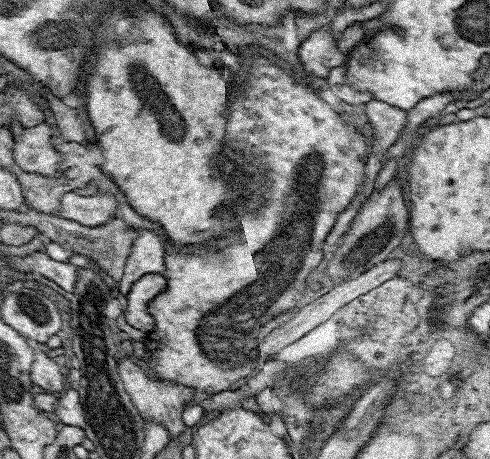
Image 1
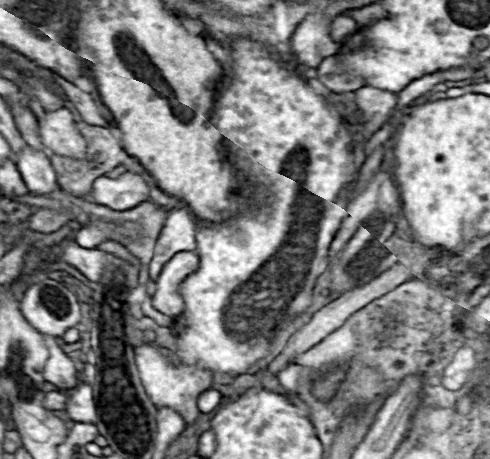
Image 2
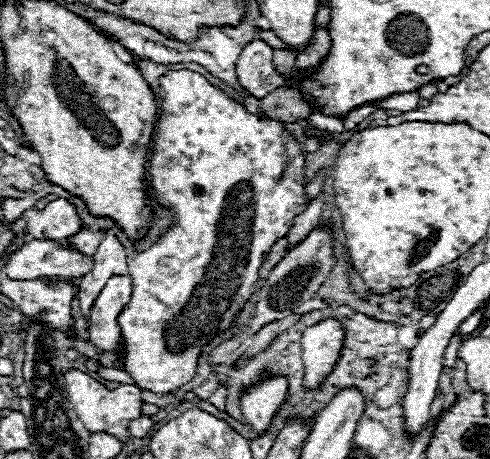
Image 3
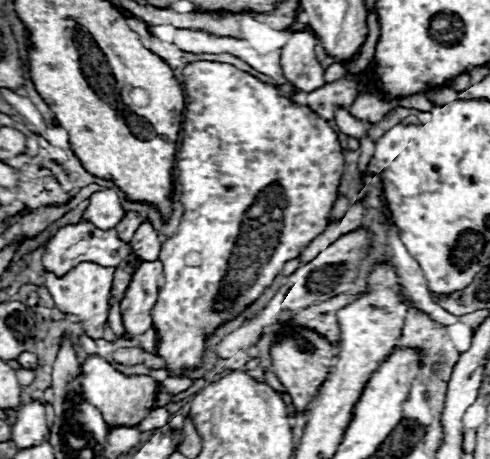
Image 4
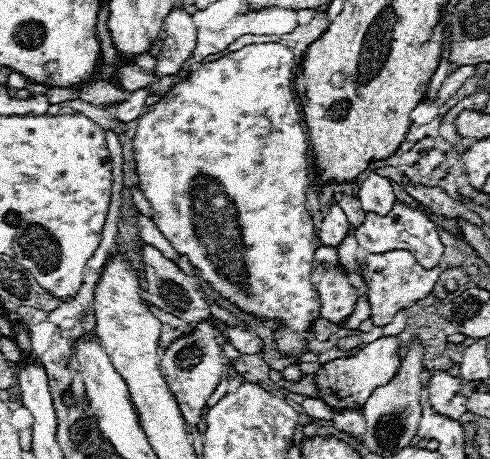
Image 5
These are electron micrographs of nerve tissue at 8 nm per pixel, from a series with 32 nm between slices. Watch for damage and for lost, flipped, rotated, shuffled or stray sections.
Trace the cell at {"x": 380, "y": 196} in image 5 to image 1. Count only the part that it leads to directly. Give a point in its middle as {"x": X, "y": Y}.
{"x": 88, "y": 211}

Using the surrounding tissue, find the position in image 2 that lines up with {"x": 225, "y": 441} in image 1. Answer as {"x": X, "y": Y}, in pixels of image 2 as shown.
{"x": 245, "y": 425}

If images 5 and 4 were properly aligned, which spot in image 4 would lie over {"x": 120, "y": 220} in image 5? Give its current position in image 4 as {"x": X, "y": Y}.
{"x": 378, "y": 215}

